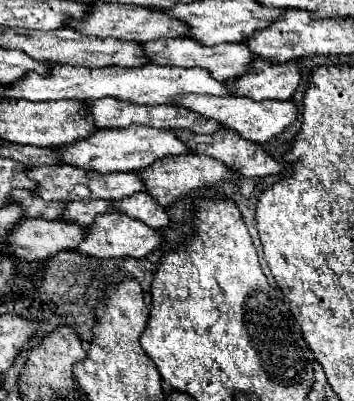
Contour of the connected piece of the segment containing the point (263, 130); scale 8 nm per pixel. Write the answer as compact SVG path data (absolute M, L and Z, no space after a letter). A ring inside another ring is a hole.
M184 94L180 98L174 98L174 106L188 108L208 120L218 122L220 126L238 132L242 138L250 142L268 142L270 138L278 136L286 126L290 126L296 120L296 104L292 100L288 102L254 102L250 98L242 96L226 96L226 98L198 98L198 94Z

